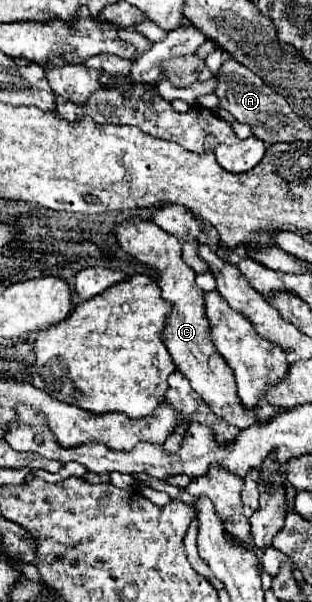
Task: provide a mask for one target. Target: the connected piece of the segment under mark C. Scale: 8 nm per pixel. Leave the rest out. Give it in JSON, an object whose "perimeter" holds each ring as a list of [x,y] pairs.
{"perimeter":[[[138,216],[126,218],[124,222],[116,224],[112,234],[126,254],[156,268],[162,298],[168,298],[170,302],[174,302],[172,314],[168,316],[166,328],[164,328],[164,344],[168,352],[172,354],[176,368],[184,372],[184,376],[190,380],[192,388],[202,396],[202,400],[218,416],[222,416],[226,422],[242,430],[252,426],[254,422],[266,422],[274,414],[278,414],[280,408],[270,406],[264,398],[258,402],[258,408],[254,412],[244,410],[244,406],[240,404],[240,398],[236,396],[234,374],[230,366],[226,364],[226,360],[220,356],[220,352],[216,352],[216,346],[212,344],[212,340],[208,340],[208,320],[204,320],[204,292],[194,282],[196,272],[184,264],[182,242],[176,236],[164,232],[154,222],[138,218]]]}

